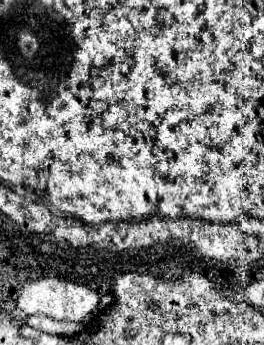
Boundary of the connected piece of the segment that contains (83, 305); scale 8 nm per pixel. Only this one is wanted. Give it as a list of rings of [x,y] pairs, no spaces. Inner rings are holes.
[[[40,277],[38,281],[26,283],[16,301],[26,315],[46,315],[56,321],[74,321],[82,325],[88,319],[88,315],[98,307],[98,299],[98,293],[86,285],[76,285],[58,277]]]

